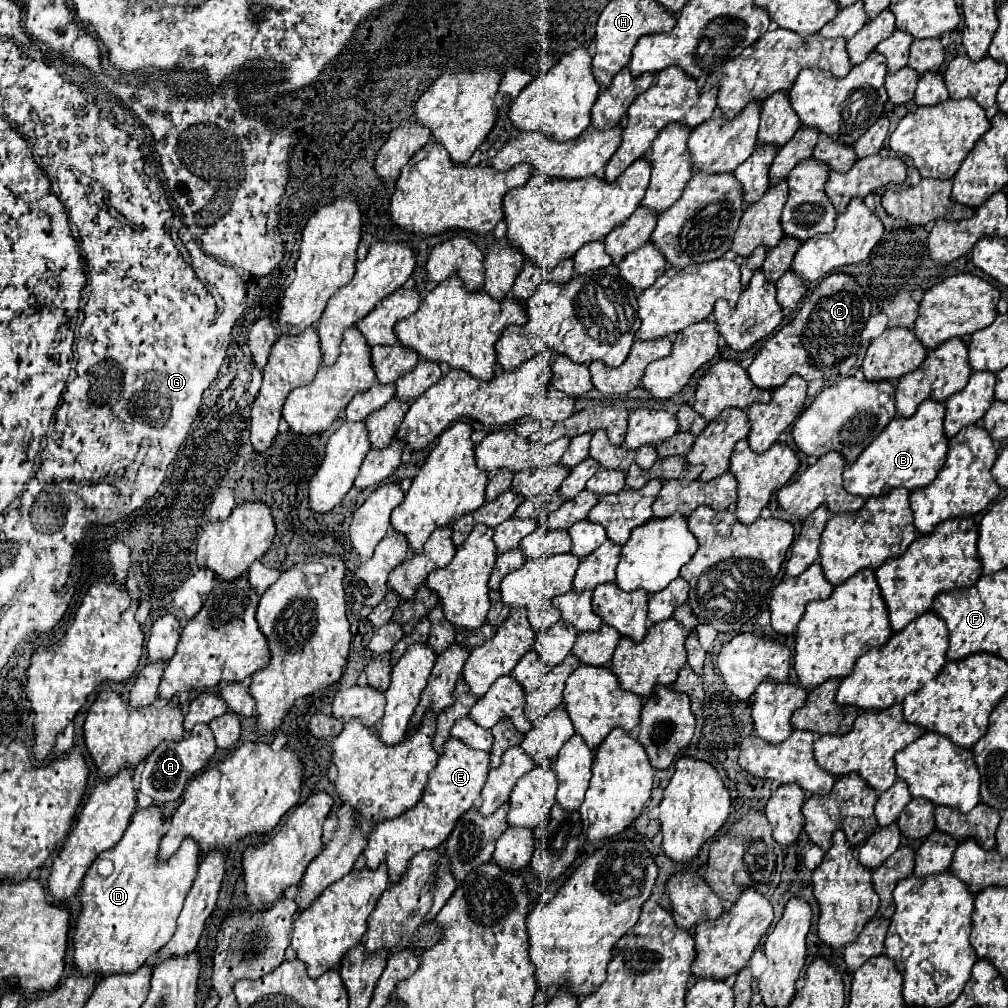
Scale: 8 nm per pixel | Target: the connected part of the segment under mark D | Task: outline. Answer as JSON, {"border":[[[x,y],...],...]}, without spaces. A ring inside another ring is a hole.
{"border":[[[159,806],[141,808],[131,816],[129,828],[125,830],[119,844],[107,852],[101,852],[91,868],[87,870],[81,884],[81,912],[77,916],[75,932],[73,932],[73,964],[77,966],[81,976],[95,974],[99,978],[113,974],[133,974],[137,972],[149,958],[163,948],[175,932],[175,920],[183,908],[183,900],[191,890],[191,884],[197,876],[199,868],[199,848],[193,840],[185,838],[181,848],[167,860],[157,860],[157,850],[161,844],[159,830],[163,828],[163,816]]]}

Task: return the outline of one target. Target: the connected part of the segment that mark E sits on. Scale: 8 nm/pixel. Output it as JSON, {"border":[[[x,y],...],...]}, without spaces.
{"border":[[[449,738],[445,742],[443,756],[439,758],[437,766],[429,776],[427,788],[419,804],[407,810],[405,814],[401,814],[399,818],[373,826],[373,830],[369,832],[369,842],[365,848],[367,866],[375,870],[379,864],[387,864],[389,880],[397,884],[401,876],[407,872],[409,860],[421,850],[427,850],[427,848],[435,850],[437,846],[441,846],[449,838],[461,814],[465,814],[469,808],[475,806],[481,794],[481,788],[487,780],[487,772],[489,772],[489,752],[467,748],[461,740]]]}

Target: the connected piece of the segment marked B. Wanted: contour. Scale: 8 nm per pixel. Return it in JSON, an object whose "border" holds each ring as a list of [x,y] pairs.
{"border":[[[925,400],[913,418],[893,418],[887,428],[861,452],[861,456],[845,468],[843,474],[843,488],[853,494],[853,496],[863,496],[863,498],[875,498],[883,496],[893,488],[905,488],[909,492],[917,488],[925,488],[941,470],[945,464],[945,454],[947,454],[947,438],[943,434],[943,416],[945,416],[945,406],[935,400]]]}

